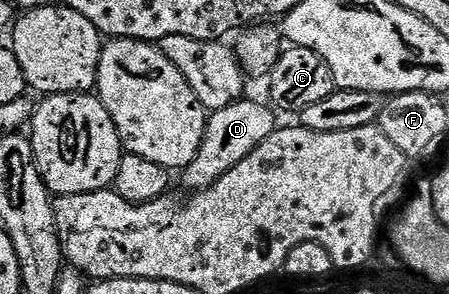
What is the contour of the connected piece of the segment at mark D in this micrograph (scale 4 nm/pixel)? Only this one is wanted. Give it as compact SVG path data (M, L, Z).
M249 99L236 100L231 102L231 106L214 108L208 113L199 154L195 154L195 162L191 162L180 173L181 180L189 187L190 193L201 192L219 178L223 178L223 174L239 166L243 158L250 156L272 132L277 131L278 113L268 103L260 104L257 100Z

